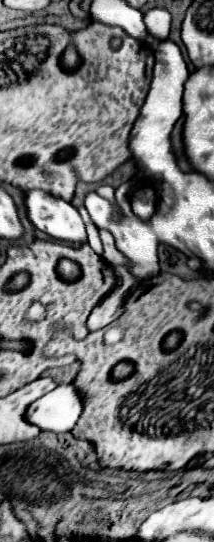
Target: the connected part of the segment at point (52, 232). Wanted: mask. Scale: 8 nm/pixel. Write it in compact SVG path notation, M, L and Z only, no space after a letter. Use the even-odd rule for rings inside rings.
M29 190L25 194L25 206L27 218L37 230L65 242L86 241L85 224L75 206L69 202L53 198L41 190Z

